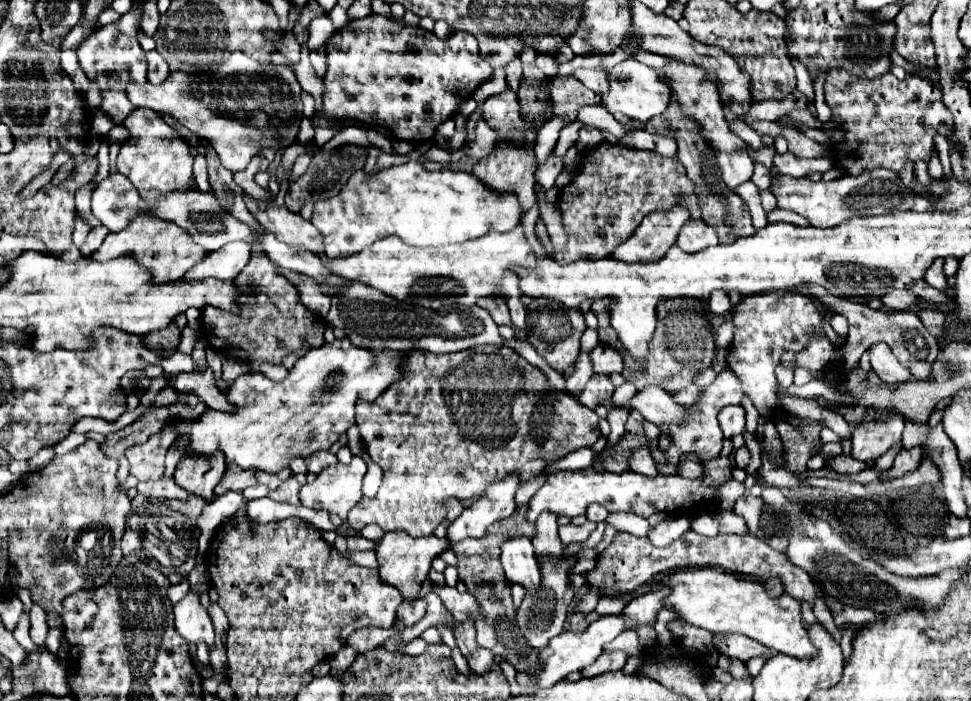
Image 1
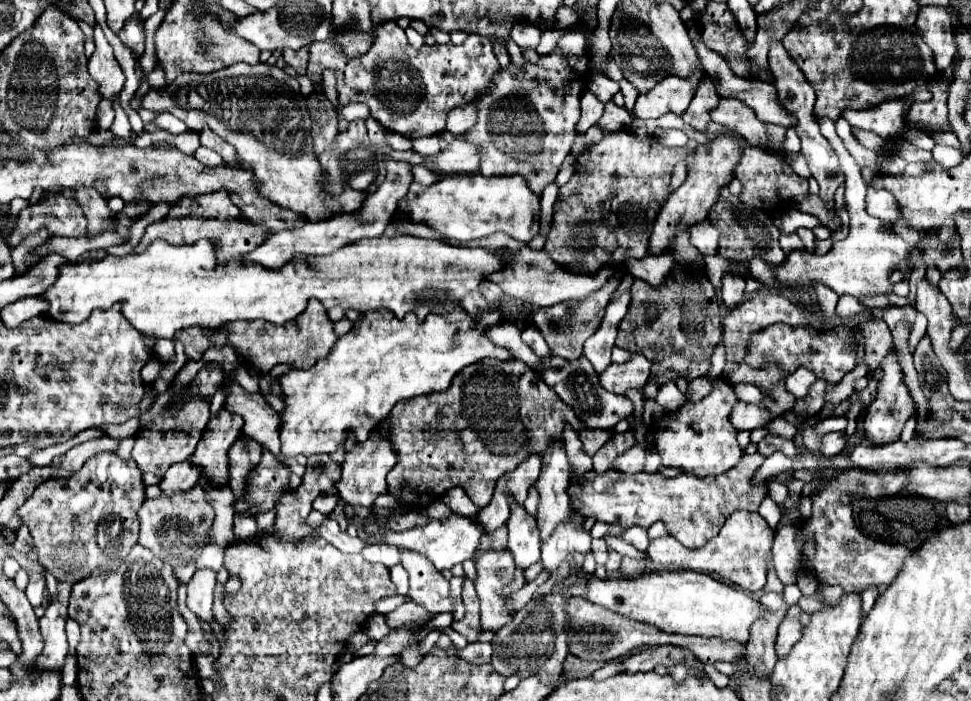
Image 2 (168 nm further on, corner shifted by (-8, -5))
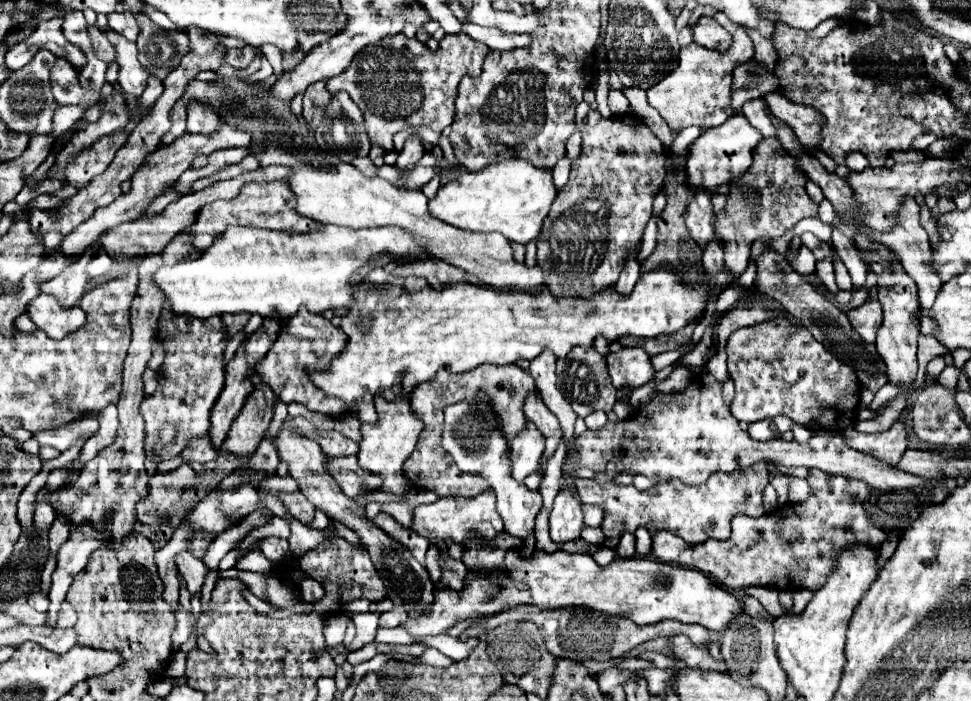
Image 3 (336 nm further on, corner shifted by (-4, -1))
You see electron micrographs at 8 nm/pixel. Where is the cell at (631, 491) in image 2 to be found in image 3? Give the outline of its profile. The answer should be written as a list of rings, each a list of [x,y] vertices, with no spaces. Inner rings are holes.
[[[766,462],[742,468],[736,472],[716,472],[700,486],[688,486],[680,482],[660,484],[660,488],[650,488],[638,492],[634,486],[616,486],[612,482],[598,484],[596,480],[576,480],[576,490],[580,492],[582,504],[596,504],[606,512],[602,530],[608,538],[614,538],[624,532],[636,532],[638,526],[648,528],[650,532],[668,530],[690,544],[702,544],[710,538],[726,540],[730,538],[730,520],[736,514],[746,514],[758,518],[764,514],[762,492],[770,482],[770,470]]]

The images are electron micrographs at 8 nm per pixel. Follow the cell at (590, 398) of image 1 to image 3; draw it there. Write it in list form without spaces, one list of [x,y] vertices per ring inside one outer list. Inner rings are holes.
[[[622,348],[620,352],[610,352],[606,356],[608,372],[616,388],[622,384],[630,386],[642,386],[654,378],[654,368],[650,362],[650,356],[644,352],[644,348]]]

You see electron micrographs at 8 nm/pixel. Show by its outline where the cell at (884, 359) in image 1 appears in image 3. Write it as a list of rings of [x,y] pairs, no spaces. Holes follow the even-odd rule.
[[[868,300],[862,306],[850,310],[848,318],[850,318],[850,324],[862,336],[864,342],[874,342],[876,332],[880,328],[880,320],[882,320],[880,302],[878,300]]]

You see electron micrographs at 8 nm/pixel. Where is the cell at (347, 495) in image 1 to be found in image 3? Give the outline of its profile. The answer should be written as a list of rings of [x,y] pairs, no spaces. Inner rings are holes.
[[[400,380],[394,384],[392,390],[380,392],[376,396],[376,410],[378,410],[378,422],[376,424],[364,424],[362,426],[362,442],[360,442],[360,452],[358,460],[360,466],[384,476],[384,492],[392,494],[406,494],[412,484],[404,476],[404,460],[412,454],[418,434],[424,428],[424,422],[412,412],[410,408],[410,392],[402,392]]]

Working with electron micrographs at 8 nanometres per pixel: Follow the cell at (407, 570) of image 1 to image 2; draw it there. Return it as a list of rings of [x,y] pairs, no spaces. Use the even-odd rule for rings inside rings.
[[[452,514],[444,522],[430,520],[426,526],[416,526],[416,528],[406,530],[406,532],[387,532],[384,536],[369,534],[369,542],[378,544],[386,540],[388,544],[396,544],[402,550],[422,554],[424,558],[428,558],[436,566],[438,572],[442,572],[442,570],[450,570],[454,564],[460,564],[460,562],[472,558],[474,550],[480,542],[480,536],[482,536],[482,532],[480,532],[480,528],[476,528],[476,524],[472,524],[472,518]]]

